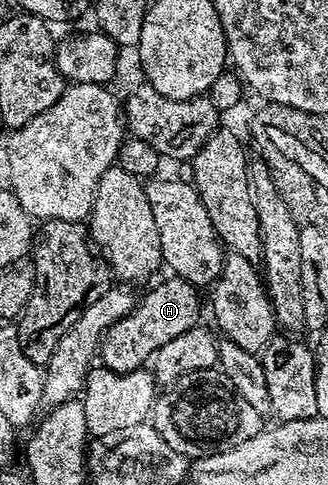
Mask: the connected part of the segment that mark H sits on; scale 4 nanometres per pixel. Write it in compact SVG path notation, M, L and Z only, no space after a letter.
M171 274L168 277L168 280L161 281L156 288L149 289L144 296L141 296L128 316L107 328L97 353L102 367L114 372L132 372L144 367L159 353L161 346L165 346L165 342L177 338L177 334L185 334L185 330L200 323L200 289L180 276Z

